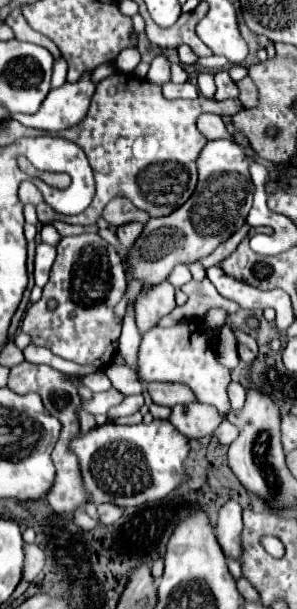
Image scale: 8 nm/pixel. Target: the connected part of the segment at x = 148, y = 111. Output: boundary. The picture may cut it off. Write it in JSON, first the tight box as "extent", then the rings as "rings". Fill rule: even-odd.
{"extent":[37,74,244,226],"rings":[[[113,74],[103,78],[97,84],[97,90],[91,98],[91,106],[87,110],[87,116],[75,124],[69,130],[59,130],[57,134],[63,138],[69,138],[71,142],[75,142],[77,146],[83,148],[83,152],[89,158],[89,164],[93,168],[95,174],[95,184],[97,184],[97,194],[93,198],[93,202],[89,204],[87,210],[83,210],[83,214],[77,216],[63,216],[63,214],[55,214],[53,208],[49,208],[45,202],[41,202],[37,206],[37,218],[41,224],[47,222],[67,222],[67,224],[81,224],[81,226],[91,226],[97,222],[97,218],[101,218],[101,210],[105,208],[105,204],[109,202],[109,198],[115,196],[127,196],[139,210],[151,214],[153,218],[157,216],[167,216],[171,212],[175,212],[179,206],[183,206],[187,202],[187,198],[193,194],[195,184],[197,184],[197,166],[195,160],[199,156],[199,152],[203,150],[203,146],[207,144],[207,138],[197,130],[195,122],[199,118],[199,114],[206,111],[214,111],[220,113],[220,116],[234,116],[242,111],[244,107],[241,102],[235,100],[216,101],[199,96],[195,99],[175,99],[169,100],[161,94],[161,86],[151,84],[147,80],[137,78],[135,74]]]}

